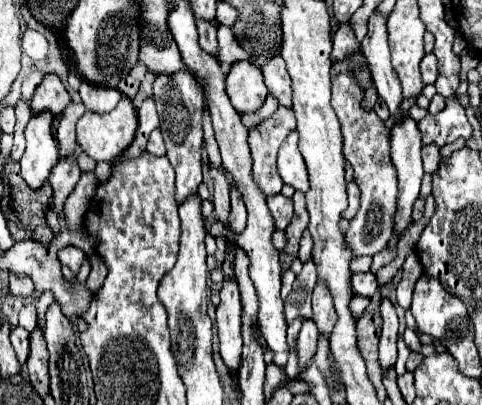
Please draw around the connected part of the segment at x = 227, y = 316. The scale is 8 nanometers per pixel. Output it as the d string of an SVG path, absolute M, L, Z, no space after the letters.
M223 280L221 304L217 306L217 334L219 334L219 352L231 372L239 368L241 362L241 300L239 286L235 280Z

